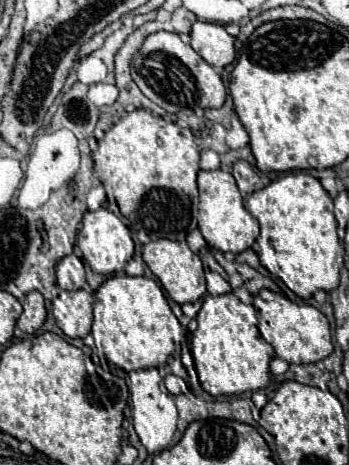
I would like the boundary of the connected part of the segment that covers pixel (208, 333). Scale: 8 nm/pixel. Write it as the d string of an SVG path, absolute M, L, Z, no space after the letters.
M233 293L225 295L207 295L203 299L203 305L197 313L197 329L191 337L191 353L201 387L214 397L231 396L245 393L245 391L257 391L269 385L271 373L269 373L269 361L275 357L273 347L259 337L257 329L257 313L253 305L241 303Z

